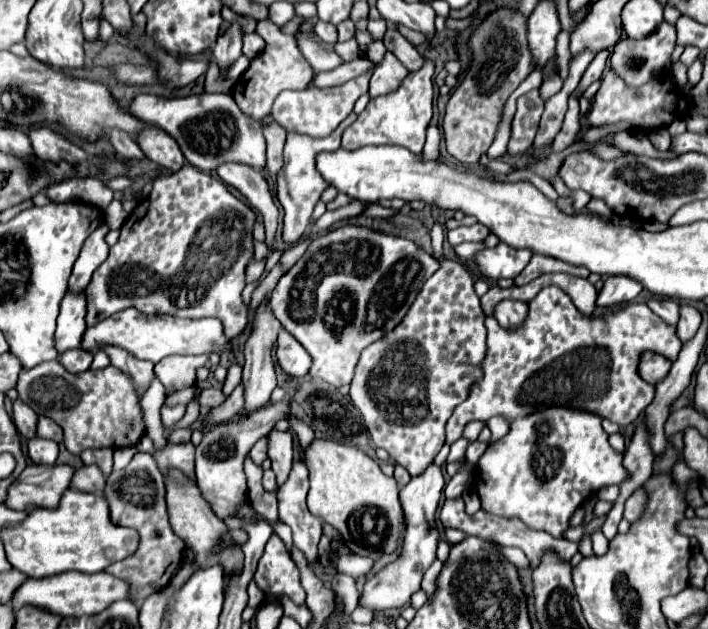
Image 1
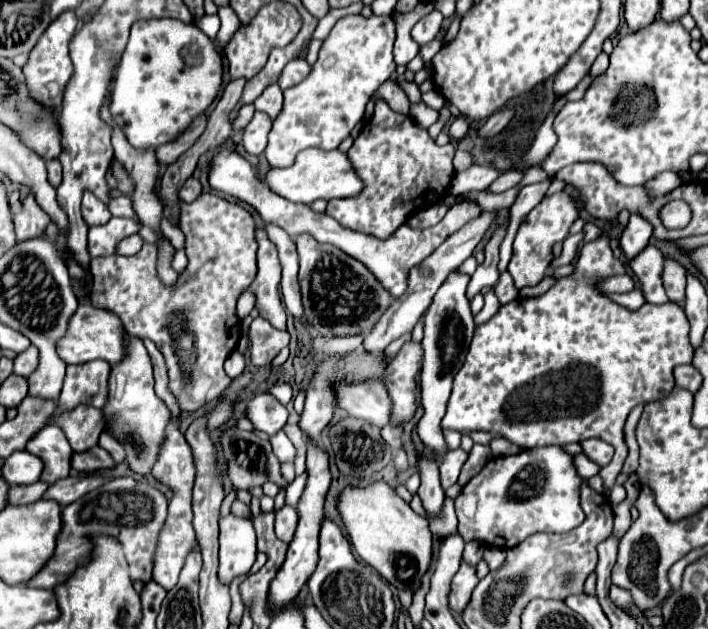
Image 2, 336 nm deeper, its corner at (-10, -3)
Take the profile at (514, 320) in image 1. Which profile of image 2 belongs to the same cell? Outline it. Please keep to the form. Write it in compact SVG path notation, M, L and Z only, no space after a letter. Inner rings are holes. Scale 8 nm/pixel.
M503 272L503 274L501 274L501 278L499 278L497 286L495 286L495 294L497 294L497 298L499 298L501 304L513 302L513 300L519 296L519 290L515 288L509 272Z

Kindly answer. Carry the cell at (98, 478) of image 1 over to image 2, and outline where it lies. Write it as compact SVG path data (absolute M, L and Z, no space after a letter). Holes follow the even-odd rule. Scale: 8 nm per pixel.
M35 482L35 484L27 484L27 486L13 486L11 488L11 504L31 504L43 498L43 494L47 492L51 484L47 482Z

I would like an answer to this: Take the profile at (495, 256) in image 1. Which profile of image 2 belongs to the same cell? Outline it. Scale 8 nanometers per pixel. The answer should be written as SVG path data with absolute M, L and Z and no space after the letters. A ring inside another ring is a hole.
M565 192L545 196L527 214L527 218L519 226L517 238L513 242L513 258L509 262L509 274L513 276L517 288L535 286L535 284L539 284L539 280L543 280L543 276L547 274L547 268L553 260L553 244L567 238L569 226L577 220L577 216L579 216L579 210L575 206L575 200Z

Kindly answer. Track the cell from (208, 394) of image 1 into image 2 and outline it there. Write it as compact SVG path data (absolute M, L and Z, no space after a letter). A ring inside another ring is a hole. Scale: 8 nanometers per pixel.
M257 394L247 402L247 418L257 430L269 436L275 436L283 428L287 416L287 408L271 394Z

